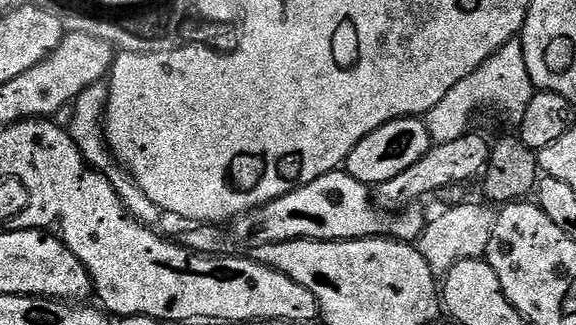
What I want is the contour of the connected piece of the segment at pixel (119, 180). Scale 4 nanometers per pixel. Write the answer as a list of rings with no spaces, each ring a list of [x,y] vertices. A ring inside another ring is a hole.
[[[99,83],[90,85],[88,89],[81,91],[81,95],[75,98],[73,104],[75,114],[71,119],[69,132],[73,143],[77,143],[79,154],[82,155],[90,168],[96,171],[105,171],[105,175],[111,181],[111,186],[117,191],[121,203],[131,216],[137,218],[142,225],[158,226],[161,210],[157,207],[157,203],[153,203],[153,199],[149,199],[149,195],[145,195],[145,191],[141,191],[139,184],[131,178],[131,174],[116,162],[105,140],[105,125],[103,122],[105,117],[104,86]]]

